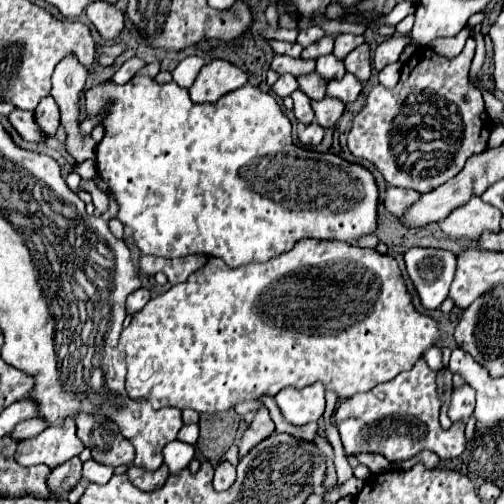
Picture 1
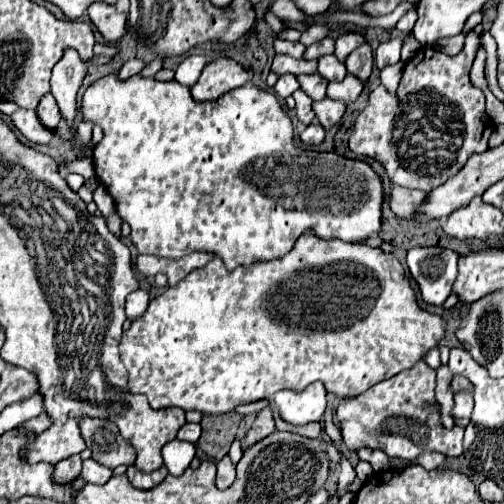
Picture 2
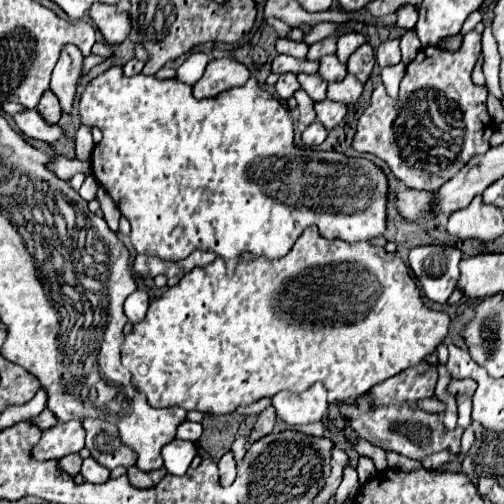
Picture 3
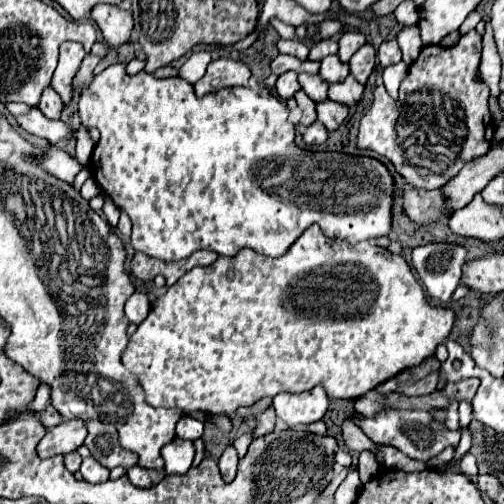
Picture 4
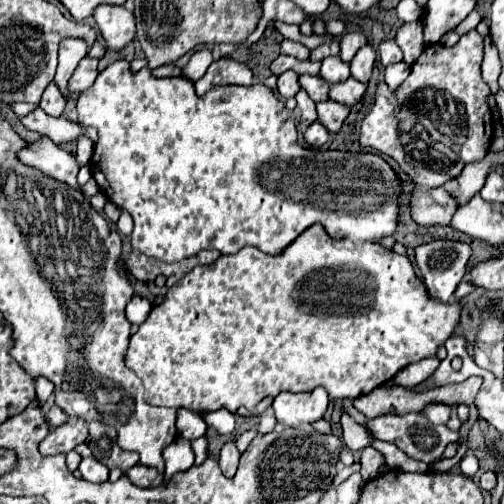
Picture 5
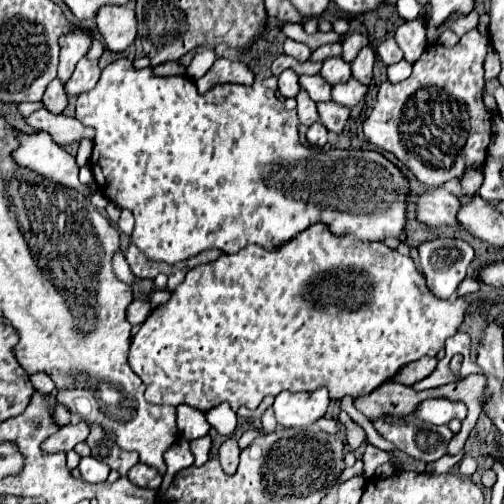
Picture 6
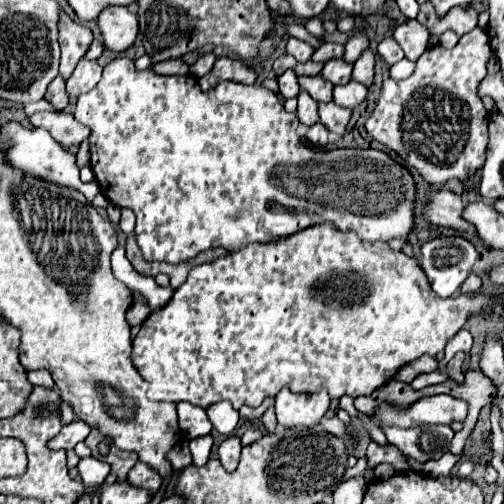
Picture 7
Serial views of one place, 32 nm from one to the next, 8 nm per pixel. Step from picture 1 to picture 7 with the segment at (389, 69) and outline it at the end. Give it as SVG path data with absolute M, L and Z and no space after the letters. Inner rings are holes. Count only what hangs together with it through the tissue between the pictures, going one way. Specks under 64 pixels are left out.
M400 60L398 64L394 64L394 66L390 66L390 78L394 78L394 80L404 80L404 78L408 78L410 74L414 72L414 62L410 62L410 60Z

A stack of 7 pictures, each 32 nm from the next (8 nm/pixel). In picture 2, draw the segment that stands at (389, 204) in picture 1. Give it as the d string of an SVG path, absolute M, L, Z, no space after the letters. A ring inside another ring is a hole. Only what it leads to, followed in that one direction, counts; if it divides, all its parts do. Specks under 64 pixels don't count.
M394 186L390 190L390 210L398 216L398 218L410 218L414 208L418 204L422 204L424 200L424 192L420 190L408 190L408 188L400 188L400 186Z

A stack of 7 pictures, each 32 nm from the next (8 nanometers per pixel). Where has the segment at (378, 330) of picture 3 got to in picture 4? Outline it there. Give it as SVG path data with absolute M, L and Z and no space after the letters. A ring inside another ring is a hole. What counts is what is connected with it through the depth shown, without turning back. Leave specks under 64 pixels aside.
M314 224L308 228L294 244L292 248L280 256L280 258L268 258L262 254L256 254L252 250L242 250L236 258L228 260L224 256L218 256L218 260L210 266L198 266L192 268L180 282L168 288L168 292L154 300L150 306L150 312L144 322L138 324L136 332L128 336L128 346L122 352L122 364L138 378L140 386L144 388L146 402L150 406L164 406L164 408L182 408L184 412L200 410L204 414L232 414L240 406L252 406L264 396L276 396L278 392L306 392L314 388L316 384L322 384L330 398L342 398L342 400L356 400L376 388L378 384L386 382L388 378L394 378L402 370L410 366L418 366L428 356L434 356L434 350L438 344L442 344L450 330L454 326L454 312L446 308L434 308L426 302L424 290L418 284L412 268L408 262L398 256L390 254L388 250L380 246L372 246L370 242L358 242L350 244L346 240L332 240L322 234L322 230Z

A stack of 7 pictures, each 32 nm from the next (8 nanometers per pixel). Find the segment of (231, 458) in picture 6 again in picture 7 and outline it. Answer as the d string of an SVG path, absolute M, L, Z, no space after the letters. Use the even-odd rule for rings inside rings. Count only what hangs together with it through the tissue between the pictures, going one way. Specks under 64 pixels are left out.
M228 436L222 444L220 444L220 462L224 466L226 472L234 472L240 460L240 438L236 436Z

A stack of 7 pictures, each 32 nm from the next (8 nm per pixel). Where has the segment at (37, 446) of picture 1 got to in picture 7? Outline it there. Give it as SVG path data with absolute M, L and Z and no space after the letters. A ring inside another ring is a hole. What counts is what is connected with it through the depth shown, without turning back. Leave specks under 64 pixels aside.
M74 420L66 426L62 426L62 430L48 442L48 448L52 450L72 450L78 442L86 440L86 436L90 434L88 424L84 424L82 420Z

